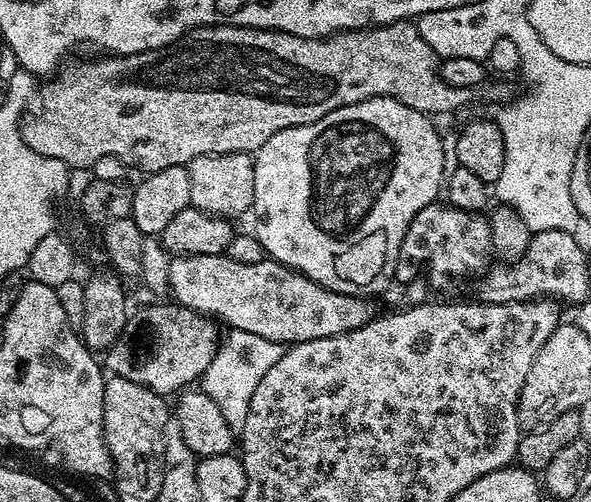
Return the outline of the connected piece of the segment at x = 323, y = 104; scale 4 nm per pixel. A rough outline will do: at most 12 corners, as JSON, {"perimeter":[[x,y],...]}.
{"perimeter":[[413,20],[205,25],[63,64],[28,147],[143,174],[391,97],[464,108]]}

